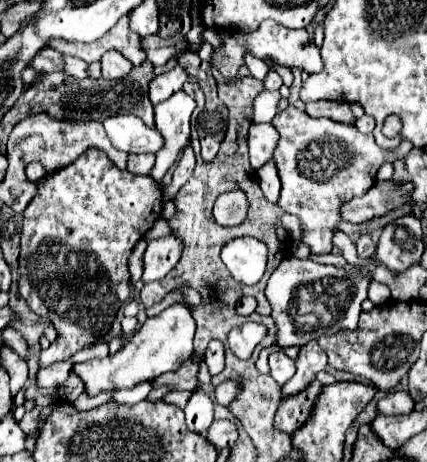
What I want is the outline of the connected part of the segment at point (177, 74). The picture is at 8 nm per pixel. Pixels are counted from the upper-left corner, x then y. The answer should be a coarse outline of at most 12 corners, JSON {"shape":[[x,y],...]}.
{"shape":[[182,66],[150,82],[150,102],[170,98],[182,90],[188,72]]}

